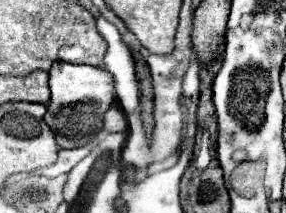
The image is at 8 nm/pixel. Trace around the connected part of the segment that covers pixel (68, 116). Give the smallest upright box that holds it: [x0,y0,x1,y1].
[44,61,114,149]

